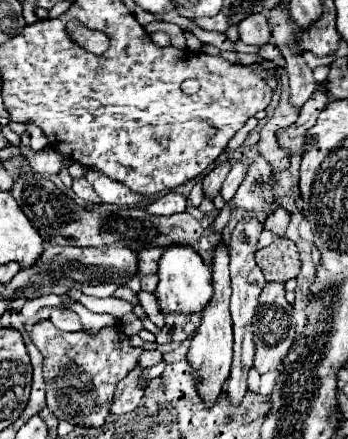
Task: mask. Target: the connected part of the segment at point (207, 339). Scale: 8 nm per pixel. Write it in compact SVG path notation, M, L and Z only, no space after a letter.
M222 245L214 253L214 263L212 263L212 273L214 273L214 297L210 305L202 313L202 325L196 329L194 337L190 339L190 351L188 351L188 361L190 367L196 373L196 391L202 397L204 405L210 407L214 405L214 399L222 393L222 387L230 375L230 363L232 363L232 321L230 321L230 275L228 275L228 249Z

